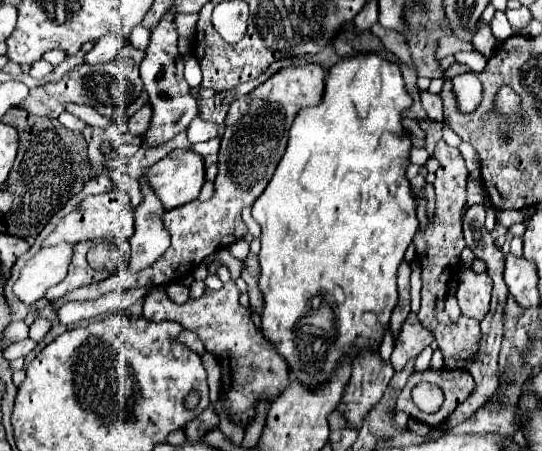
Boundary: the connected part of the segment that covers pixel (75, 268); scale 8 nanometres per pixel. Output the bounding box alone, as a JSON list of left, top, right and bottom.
[46,240,112,300]

